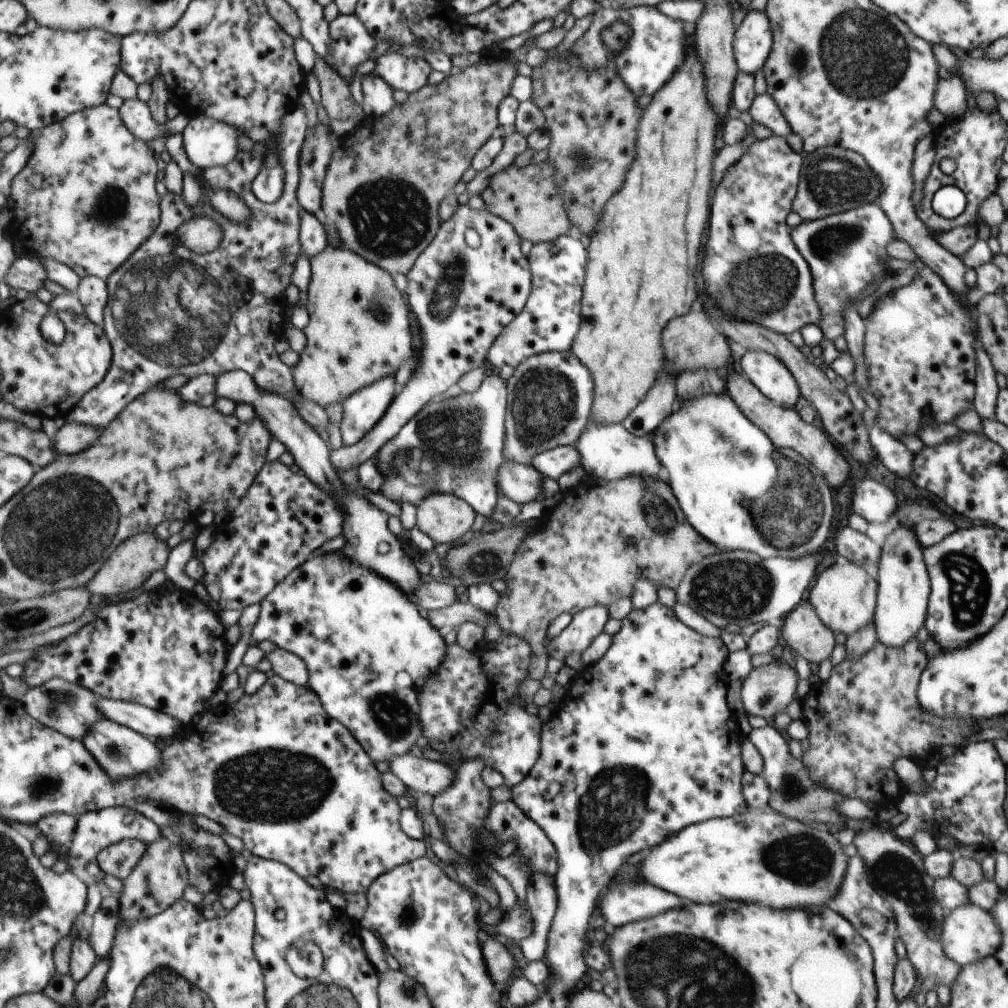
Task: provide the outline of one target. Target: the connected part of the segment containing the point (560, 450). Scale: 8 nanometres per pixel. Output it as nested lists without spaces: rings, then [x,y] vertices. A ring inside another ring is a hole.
[[[561,445],[554,449],[536,454],[531,466],[540,472],[540,475],[550,479],[558,479],[564,472],[581,466],[579,451],[574,445]]]

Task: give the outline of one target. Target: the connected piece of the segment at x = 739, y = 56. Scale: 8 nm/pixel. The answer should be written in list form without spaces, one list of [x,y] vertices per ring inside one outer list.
[[[747,10],[735,37],[735,58],[740,73],[756,75],[769,58],[773,35],[765,12]]]

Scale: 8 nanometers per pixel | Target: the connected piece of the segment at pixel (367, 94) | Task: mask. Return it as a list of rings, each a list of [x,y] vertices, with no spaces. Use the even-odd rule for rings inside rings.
[[[367,74],[362,80],[362,93],[364,101],[360,106],[366,117],[384,117],[396,104],[392,88],[382,78],[373,74]]]

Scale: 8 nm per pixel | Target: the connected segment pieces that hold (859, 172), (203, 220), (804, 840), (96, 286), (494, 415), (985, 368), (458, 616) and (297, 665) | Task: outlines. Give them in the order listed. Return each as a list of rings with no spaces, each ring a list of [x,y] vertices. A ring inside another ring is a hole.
[[[832,146],[809,153],[803,159],[797,190],[792,212],[802,221],[814,221],[876,202],[881,185],[862,156]]]
[[[199,217],[181,227],[179,236],[185,246],[200,255],[215,252],[223,242],[223,227],[211,217]]]
[[[750,808],[749,811],[736,814],[730,817],[721,817],[706,820],[705,822],[695,823],[686,826],[683,831],[679,831],[675,835],[670,835],[661,844],[654,846],[652,849],[643,852],[646,854],[644,860],[639,862],[640,876],[644,876],[644,882],[652,884],[657,888],[664,888],[668,892],[674,890],[676,896],[680,896],[682,900],[690,900],[690,902],[698,902],[698,904],[712,904],[712,902],[720,902],[722,896],[726,900],[748,900],[748,902],[758,902],[758,904],[764,904],[764,906],[772,906],[772,908],[799,908],[805,910],[806,907],[820,907],[826,906],[825,902],[828,898],[833,898],[840,889],[843,882],[843,877],[847,873],[847,864],[849,858],[846,858],[846,854],[842,852],[838,840],[834,838],[834,834],[830,834],[830,831],[820,831],[815,827],[808,827],[801,824],[799,821],[787,818],[775,812],[774,810],[763,810]]]
[[[98,276],[83,278],[79,289],[79,296],[84,304],[87,316],[98,325],[104,325],[106,306],[110,302],[108,282]]]
[[[489,370],[480,388],[472,394],[464,392],[444,400],[433,398],[374,457],[383,481],[380,492],[395,503],[411,503],[416,507],[430,494],[452,494],[484,515],[488,521],[496,522],[491,517],[492,512],[496,512],[496,504],[504,500],[496,474],[506,459],[506,417],[507,384],[493,370]]]
[[[982,344],[980,347],[976,346],[976,361],[978,375],[973,406],[980,417],[994,420],[1000,390],[996,382],[995,366],[991,364],[991,358],[982,348]]]
[[[460,601],[439,610],[430,610],[426,618],[436,631],[453,629],[457,632],[465,622],[476,623],[483,628],[490,621],[496,623],[494,614],[488,615],[469,602]]]
[[[278,647],[265,656],[271,661],[275,675],[282,676],[286,681],[297,683],[299,686],[306,687],[310,683],[308,666],[298,654]]]

